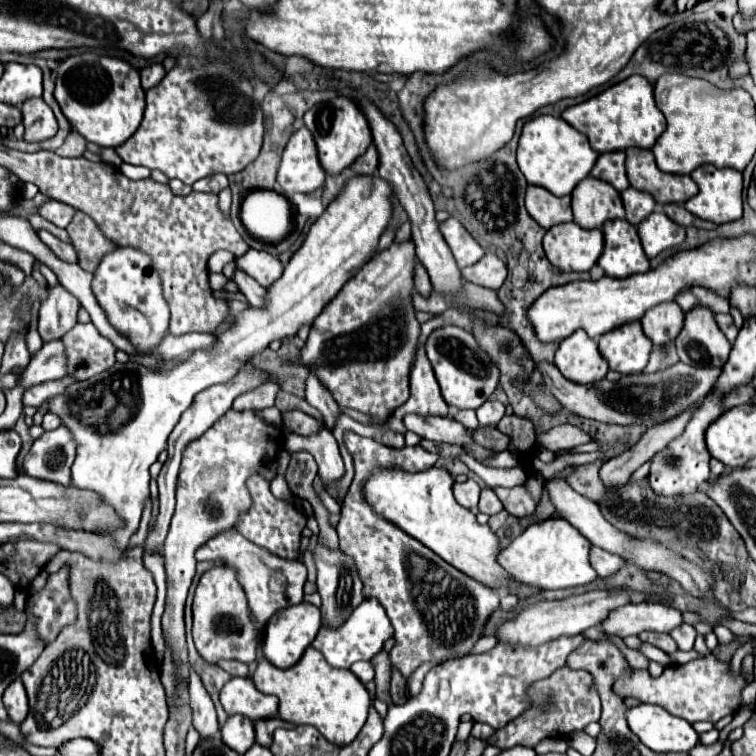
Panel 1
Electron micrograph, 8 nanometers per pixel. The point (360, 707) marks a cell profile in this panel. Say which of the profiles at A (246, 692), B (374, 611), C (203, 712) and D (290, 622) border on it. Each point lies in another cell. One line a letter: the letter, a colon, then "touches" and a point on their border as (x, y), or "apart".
A: touches (266, 693)
B: touches (327, 660)
C: apart
D: touches (284, 667)

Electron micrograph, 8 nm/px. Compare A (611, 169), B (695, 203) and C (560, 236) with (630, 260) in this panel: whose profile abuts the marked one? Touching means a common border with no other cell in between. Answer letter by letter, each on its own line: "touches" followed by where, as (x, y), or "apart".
A: apart
B: apart
C: touches (603, 245)

